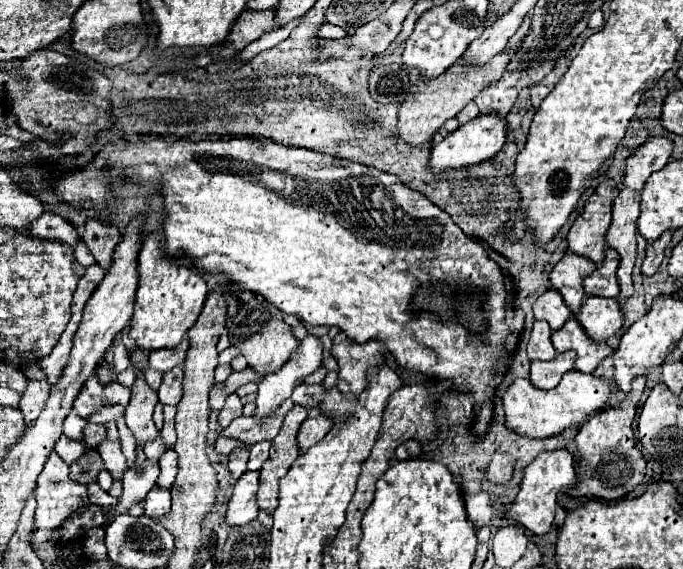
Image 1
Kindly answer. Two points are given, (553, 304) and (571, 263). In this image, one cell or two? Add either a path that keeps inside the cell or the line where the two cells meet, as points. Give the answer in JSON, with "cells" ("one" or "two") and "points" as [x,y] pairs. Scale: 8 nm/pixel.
{"cells":"two","points":[[551,289],[557,290],[560,293],[560,296],[562,296],[564,302],[566,303],[566,306],[570,309],[570,312],[573,315]]}

